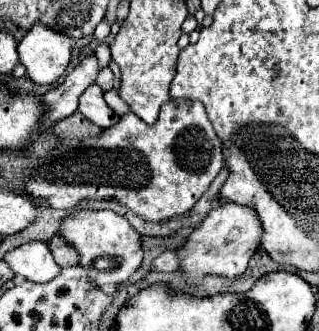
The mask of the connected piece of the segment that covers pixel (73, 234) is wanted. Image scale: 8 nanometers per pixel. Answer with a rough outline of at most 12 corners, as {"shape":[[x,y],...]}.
{"shape":[[77,211],[59,235],[99,287],[125,283],[141,235],[113,211]]}

